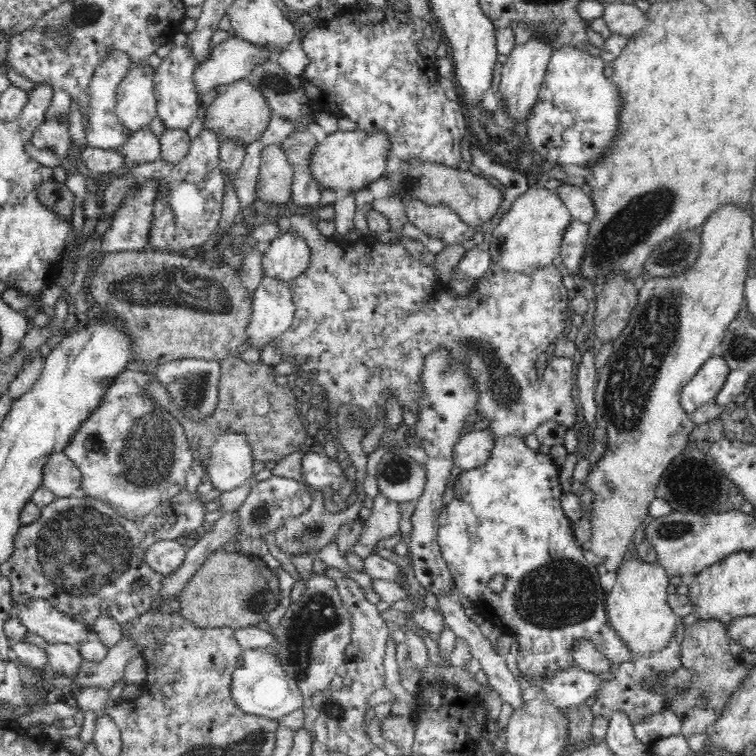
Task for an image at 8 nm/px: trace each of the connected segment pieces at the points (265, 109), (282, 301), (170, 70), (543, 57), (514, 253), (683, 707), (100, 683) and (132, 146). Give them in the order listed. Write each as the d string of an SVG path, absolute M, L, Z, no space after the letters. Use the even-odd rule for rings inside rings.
M248 79L228 83L219 91L216 100L205 107L206 126L214 127L224 142L242 140L247 146L251 145L267 132L268 124L272 120L273 110L266 95Z
M265 277L253 294L252 311L246 344L261 351L294 322L296 303L291 282Z
M178 32L173 39L174 48L162 60L155 72L155 93L158 99L158 117L168 130L172 128L185 128L192 123L201 107L198 91L196 91L195 73L200 65L199 59L194 54L191 39L188 34Z
M532 35L527 42L518 44L508 55L508 61L502 68L500 93L504 97L506 107L510 109L512 117L514 117L514 124L525 122L527 119L527 112L539 96L540 88L544 84L549 70L548 66L557 50L552 39L545 38L544 35Z
M529 187L514 201L512 208L503 214L493 230L489 245L492 262L496 262L504 270L531 273L559 261L564 234L567 233L573 219L570 209L556 189Z
M718 618L698 619L692 626L686 627L682 640L681 664L698 671L698 676L692 686L688 686L688 694L678 696L672 702L672 710L682 720L681 732L684 736L707 733L723 713L734 688L742 684L749 670L740 664L737 656L730 651L730 640L727 626ZM703 692L704 697L697 698L696 694Z
M123 637L109 648L100 662L82 659L73 676L73 688L80 688L81 691L86 688L112 690L114 684L123 679L129 661L136 656L142 656L140 647Z
M142 127L131 135L130 141L116 151L124 154L133 164L145 164L160 159L162 152L161 138L152 128Z

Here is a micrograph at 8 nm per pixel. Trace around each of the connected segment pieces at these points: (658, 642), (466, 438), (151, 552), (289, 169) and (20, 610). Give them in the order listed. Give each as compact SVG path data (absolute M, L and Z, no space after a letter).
M632 556L630 560L621 562L616 574L616 582L606 600L609 626L620 633L620 637L638 656L648 656L664 648L674 636L680 620L668 600L670 575L666 567L658 562L646 562L638 556Z
M492 429L466 433L456 444L456 467L465 471L482 466L487 460L490 460L497 439Z
M160 540L147 551L145 562L159 573L170 576L185 563L187 550L178 540Z
M269 143L261 150L261 165L256 186L256 200L284 204L291 199L294 167L283 143Z
M31 598L16 606L17 618L47 643L78 645L79 642L94 637L86 625L80 624L68 615L60 613L49 600Z

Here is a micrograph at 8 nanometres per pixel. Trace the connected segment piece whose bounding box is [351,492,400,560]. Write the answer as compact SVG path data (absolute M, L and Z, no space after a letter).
M380 492L370 506L373 510L367 519L368 527L363 530L360 539L351 548L351 551L362 560L374 554L374 549L378 548L379 541L394 537L400 529L398 502Z

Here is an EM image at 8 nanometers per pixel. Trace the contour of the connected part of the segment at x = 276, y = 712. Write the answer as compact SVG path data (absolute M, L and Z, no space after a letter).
M268 646L247 648L242 651L232 674L232 697L244 711L281 720L307 703L304 693L294 679L284 670L280 657Z

